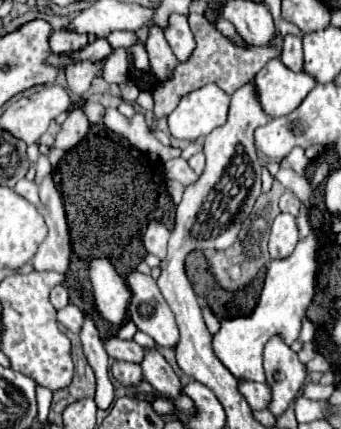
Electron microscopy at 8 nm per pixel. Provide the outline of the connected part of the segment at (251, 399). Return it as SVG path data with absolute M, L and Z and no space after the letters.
M242 381L240 383L240 393L246 397L248 405L254 411L266 409L268 403L272 401L272 391L266 387L266 383L254 383L254 381Z

